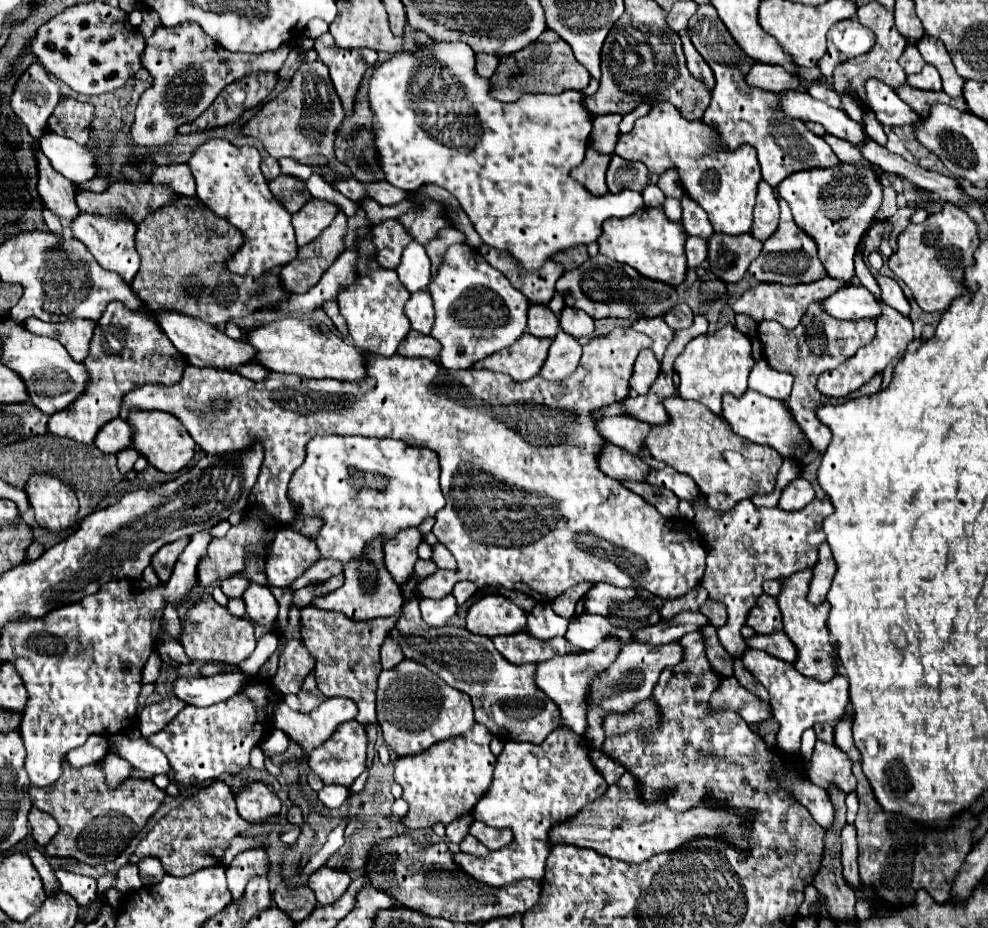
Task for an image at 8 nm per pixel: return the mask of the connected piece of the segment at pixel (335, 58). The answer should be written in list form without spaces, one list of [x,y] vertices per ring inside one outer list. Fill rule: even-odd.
[[[329,33],[315,39],[313,47],[329,67],[335,91],[343,103],[345,115],[353,115],[355,95],[367,69],[379,65],[379,55],[373,49],[339,49]]]

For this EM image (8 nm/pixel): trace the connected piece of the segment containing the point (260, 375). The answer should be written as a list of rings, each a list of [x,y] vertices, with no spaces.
[[[255,361],[255,365],[247,365],[247,367],[243,367],[243,369],[235,369],[235,371],[237,371],[239,375],[251,379],[251,381],[263,381],[263,379],[267,379],[269,373],[271,373],[267,367],[263,367],[263,365],[257,363],[257,361]]]

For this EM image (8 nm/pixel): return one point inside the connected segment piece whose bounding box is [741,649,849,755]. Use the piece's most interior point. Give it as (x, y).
(798, 703)

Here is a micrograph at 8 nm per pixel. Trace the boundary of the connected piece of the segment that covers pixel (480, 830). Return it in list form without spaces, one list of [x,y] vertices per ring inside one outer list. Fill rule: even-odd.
[[[473,821],[469,827],[469,835],[479,839],[489,851],[497,851],[507,847],[513,841],[513,835],[509,829],[491,829],[481,821]]]

